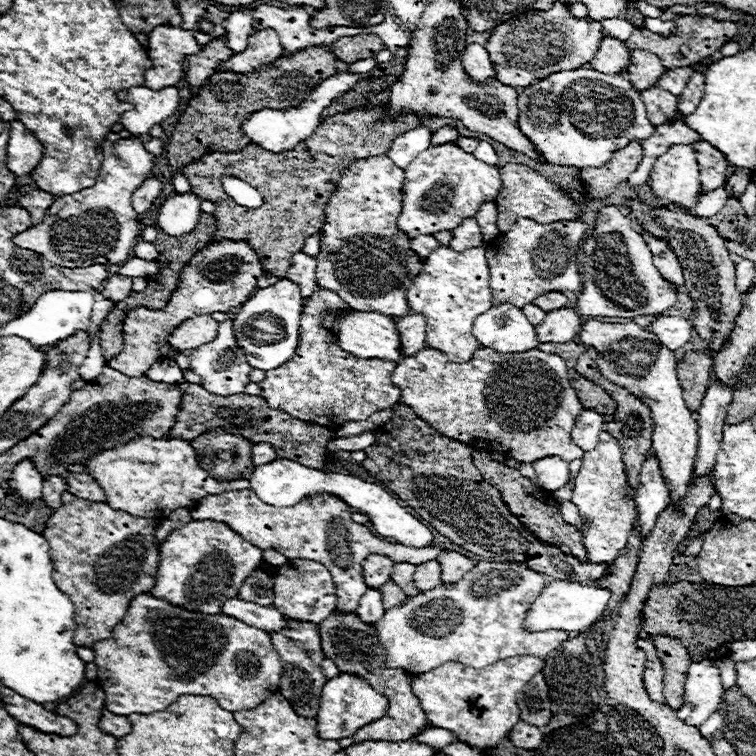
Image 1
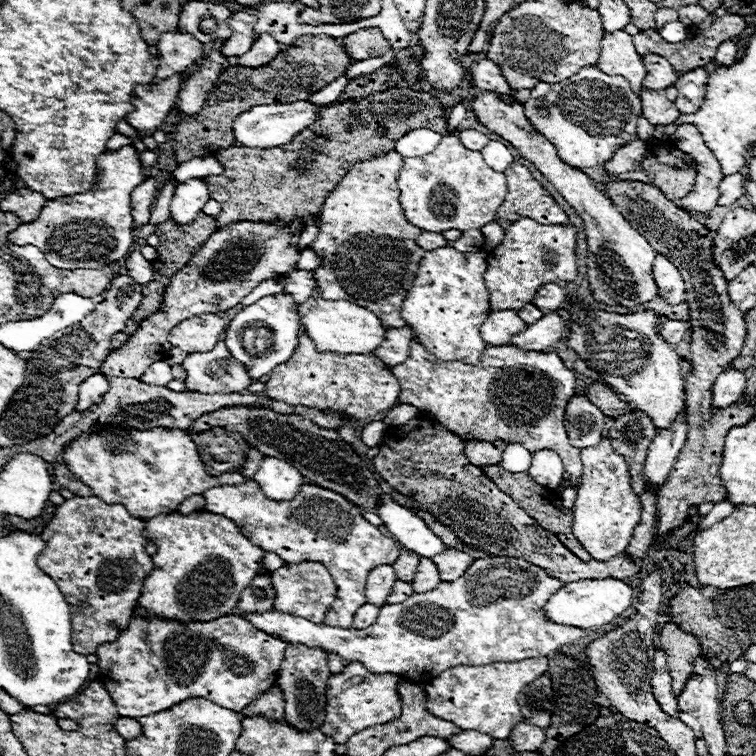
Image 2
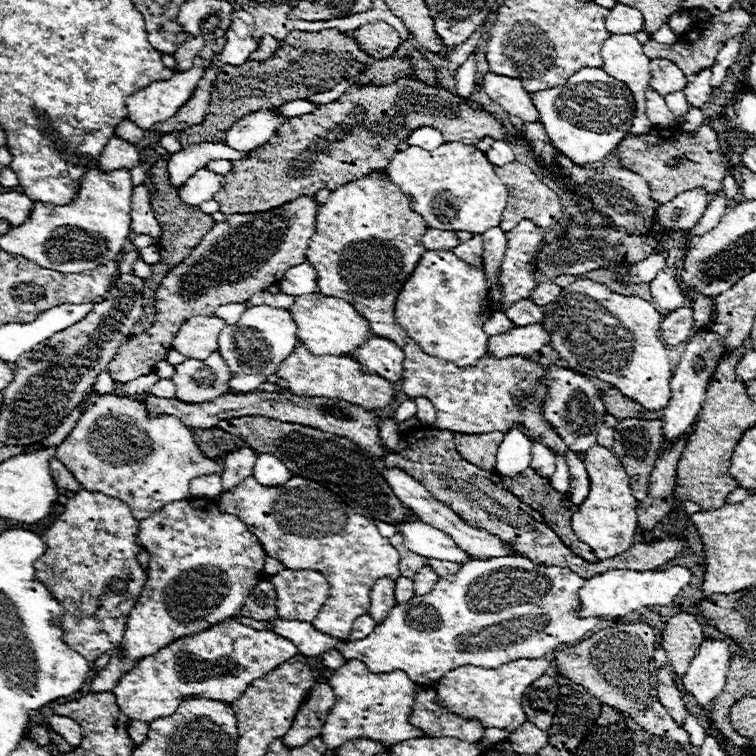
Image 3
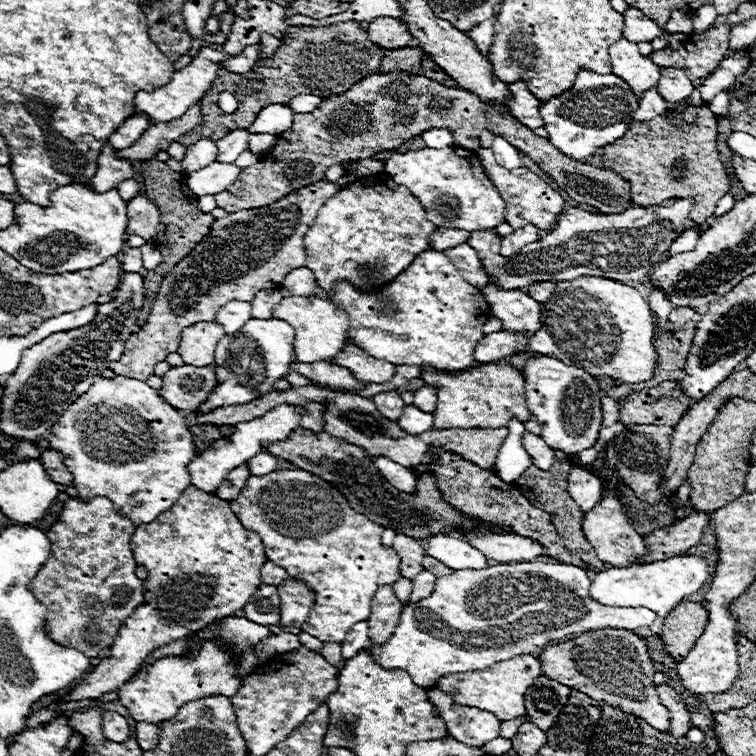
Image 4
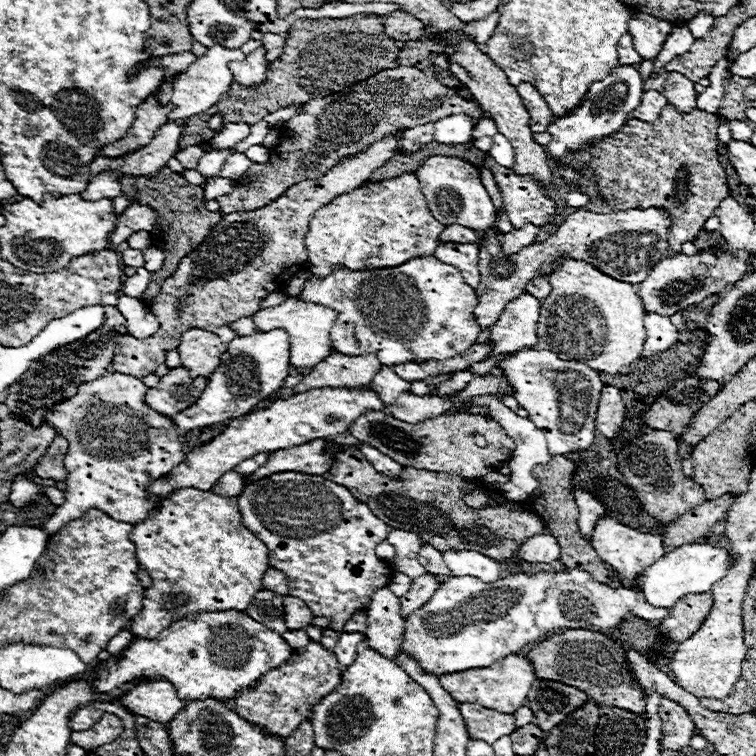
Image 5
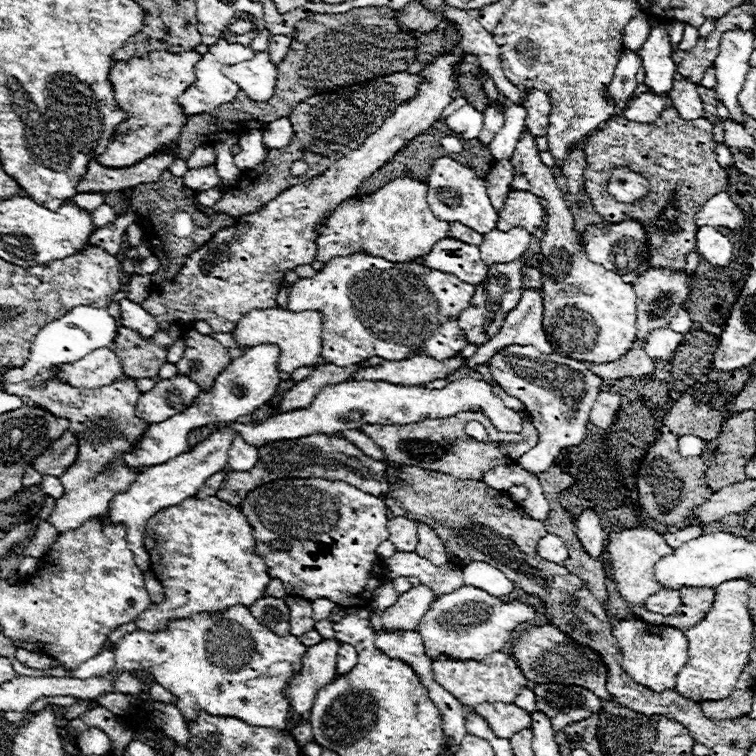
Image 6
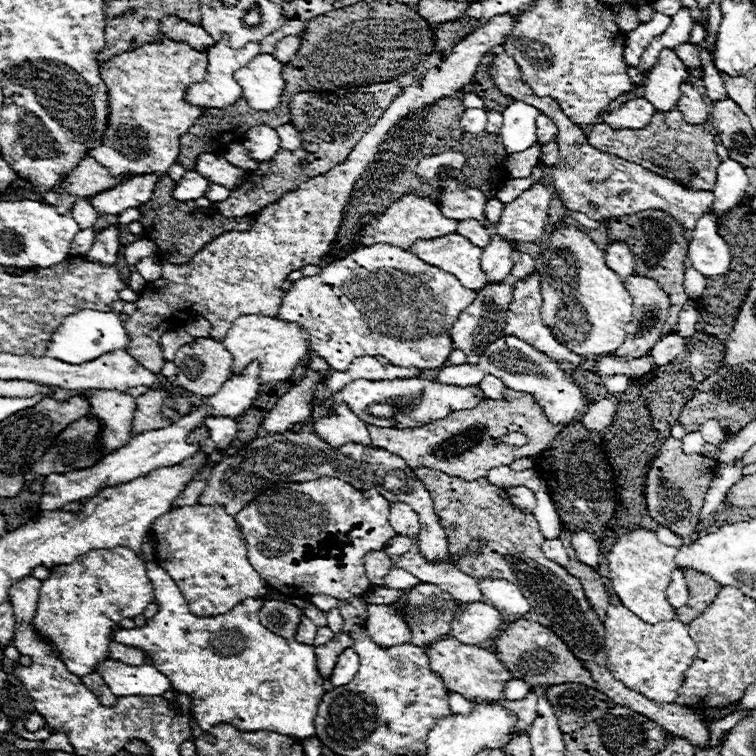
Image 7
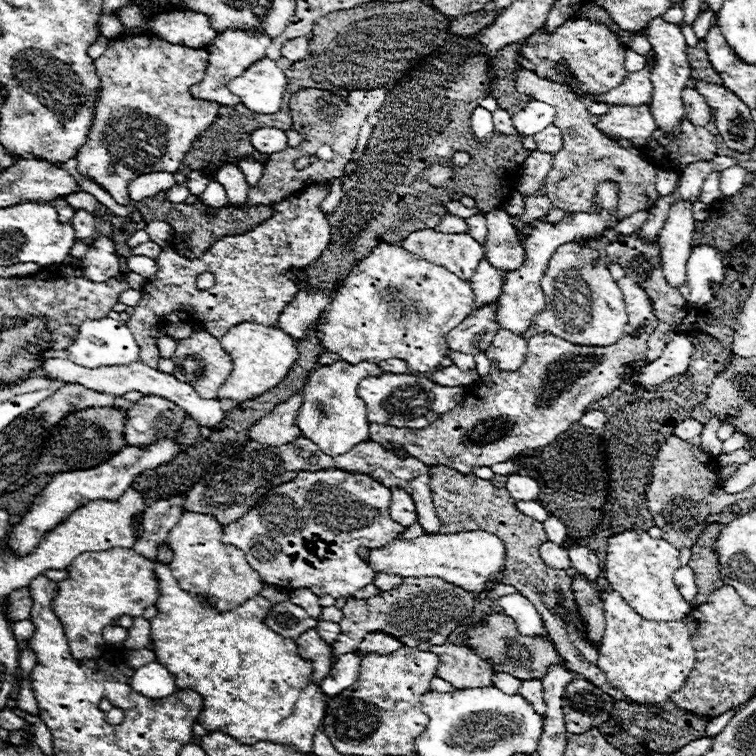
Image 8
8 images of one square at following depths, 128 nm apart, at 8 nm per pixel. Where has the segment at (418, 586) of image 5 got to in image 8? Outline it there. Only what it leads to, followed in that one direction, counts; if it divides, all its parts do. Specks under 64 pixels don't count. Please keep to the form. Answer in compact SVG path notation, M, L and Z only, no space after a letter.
M368 634L360 646L358 646L358 652L360 656L366 656L366 654L380 654L380 656L386 656L394 650L398 650L402 644L396 640L396 638L390 638L388 634Z

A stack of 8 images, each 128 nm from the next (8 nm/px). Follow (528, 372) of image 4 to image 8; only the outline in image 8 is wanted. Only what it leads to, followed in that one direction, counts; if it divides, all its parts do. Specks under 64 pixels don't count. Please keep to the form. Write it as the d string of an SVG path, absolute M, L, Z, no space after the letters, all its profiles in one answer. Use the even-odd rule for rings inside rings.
M500 330L494 336L494 342L488 346L486 356L492 362L498 362L502 370L518 370L524 362L528 342L520 338L518 334L512 334L508 330ZM448 366L448 368L440 368L434 372L432 382L436 382L438 386L446 386L446 388L454 388L454 386L466 386L466 384L474 384L478 380L478 372L462 372L456 366Z

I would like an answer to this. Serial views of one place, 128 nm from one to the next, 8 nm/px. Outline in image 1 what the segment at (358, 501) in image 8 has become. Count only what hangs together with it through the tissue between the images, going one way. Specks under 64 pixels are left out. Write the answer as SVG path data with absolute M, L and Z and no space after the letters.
M232 490L222 494L208 494L192 508L194 520L218 520L226 522L232 530L242 534L248 542L254 546L268 550L274 548L276 552L284 554L288 560L300 558L300 560L316 560L324 566L328 566L338 594L338 612L356 612L358 600L362 594L366 594L366 584L362 576L362 562L368 558L368 554L386 554L392 558L392 562L410 562L414 566L436 560L442 552L440 546L428 546L428 548L412 548L402 546L398 542L386 542L378 538L370 528L364 524L356 524L352 520L352 508L328 494L312 494L308 498L302 498L302 502L286 508L268 506L262 502L254 490Z

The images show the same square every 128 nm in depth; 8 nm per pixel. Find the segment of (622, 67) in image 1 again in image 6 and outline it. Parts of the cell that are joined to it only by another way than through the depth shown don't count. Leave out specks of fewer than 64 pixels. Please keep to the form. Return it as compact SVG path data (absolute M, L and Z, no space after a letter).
M638 14L630 20L624 28L624 48L638 50L648 38L648 18L644 14Z

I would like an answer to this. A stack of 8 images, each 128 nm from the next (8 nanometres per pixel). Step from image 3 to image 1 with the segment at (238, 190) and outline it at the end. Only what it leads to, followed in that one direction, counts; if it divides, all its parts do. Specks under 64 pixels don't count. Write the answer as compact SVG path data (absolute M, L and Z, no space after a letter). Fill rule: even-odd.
M382 106L350 108L348 112L324 118L318 130L314 130L308 140L296 144L292 150L266 152L262 146L248 144L246 150L234 154L206 154L198 162L190 162L190 166L184 166L180 170L188 176L192 190L200 198L210 200L216 206L214 240L250 242L250 246L258 250L264 270L276 278L284 278L286 270L292 264L292 254L302 250L308 236L322 230L322 224L326 220L324 204L338 186L338 174L356 160L388 152L392 140L398 134L420 126L422 118L416 112L392 118ZM226 174L238 176L240 180L254 186L264 198L262 206L244 208L236 204L228 194L224 194L220 178Z

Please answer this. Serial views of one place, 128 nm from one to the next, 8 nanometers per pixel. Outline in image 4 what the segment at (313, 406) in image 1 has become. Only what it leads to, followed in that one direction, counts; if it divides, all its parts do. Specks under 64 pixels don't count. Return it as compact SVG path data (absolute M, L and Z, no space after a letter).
M326 360L326 362L312 362L310 366L294 362L290 368L296 370L298 374L302 374L302 376L314 380L314 382L320 382L320 384L326 384L326 386L334 386L334 388L354 390L354 388L364 388L366 386L364 382L356 382L346 368L334 366L330 360Z

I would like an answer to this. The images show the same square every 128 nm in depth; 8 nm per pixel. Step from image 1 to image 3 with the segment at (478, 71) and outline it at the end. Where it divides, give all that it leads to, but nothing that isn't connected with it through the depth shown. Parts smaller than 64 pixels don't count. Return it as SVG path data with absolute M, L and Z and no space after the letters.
M490 72L484 76L484 90L510 116L516 116L522 122L540 122L540 114L518 78L506 78Z

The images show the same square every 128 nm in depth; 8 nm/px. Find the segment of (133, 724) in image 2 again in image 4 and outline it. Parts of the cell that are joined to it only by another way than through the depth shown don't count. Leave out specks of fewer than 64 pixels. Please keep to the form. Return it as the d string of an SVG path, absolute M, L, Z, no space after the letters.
M148 722L136 724L136 740L142 746L142 750L152 750L158 744L158 734L160 728L156 724L148 724Z

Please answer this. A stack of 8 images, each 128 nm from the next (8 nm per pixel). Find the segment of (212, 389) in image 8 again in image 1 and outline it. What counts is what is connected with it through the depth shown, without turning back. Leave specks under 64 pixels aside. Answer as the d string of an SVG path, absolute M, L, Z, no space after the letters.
M196 316L174 328L168 342L176 350L194 350L202 344L208 344L218 334L218 322L212 316Z

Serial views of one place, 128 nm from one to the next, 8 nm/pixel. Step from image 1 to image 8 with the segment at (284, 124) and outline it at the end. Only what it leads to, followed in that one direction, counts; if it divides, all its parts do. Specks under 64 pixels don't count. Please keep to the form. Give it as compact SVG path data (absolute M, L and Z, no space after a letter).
M176 184L170 190L166 190L166 200L168 202L184 202L188 196L190 196L190 192L184 184Z

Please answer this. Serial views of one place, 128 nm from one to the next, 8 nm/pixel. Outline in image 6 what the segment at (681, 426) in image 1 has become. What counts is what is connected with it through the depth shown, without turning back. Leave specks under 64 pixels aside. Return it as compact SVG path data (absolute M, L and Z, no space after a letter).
M528 132L510 160L514 166L514 180L510 190L528 190L548 200L546 232L540 240L542 262L542 300L544 300L544 330L552 346L562 354L582 362L612 362L634 348L636 340L636 294L618 274L604 270L588 260L580 246L580 232L574 228L574 218L566 206L556 178L548 166L540 162L534 136Z

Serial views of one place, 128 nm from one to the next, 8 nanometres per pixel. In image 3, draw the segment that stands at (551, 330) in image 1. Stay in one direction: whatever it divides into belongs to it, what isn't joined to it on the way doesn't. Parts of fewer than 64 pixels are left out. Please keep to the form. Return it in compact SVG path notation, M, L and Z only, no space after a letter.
M530 324L530 326L512 328L510 332L490 336L486 354L496 356L496 358L532 356L532 354L540 352L540 348L544 344L548 344L548 336L550 334L544 330L542 324Z

